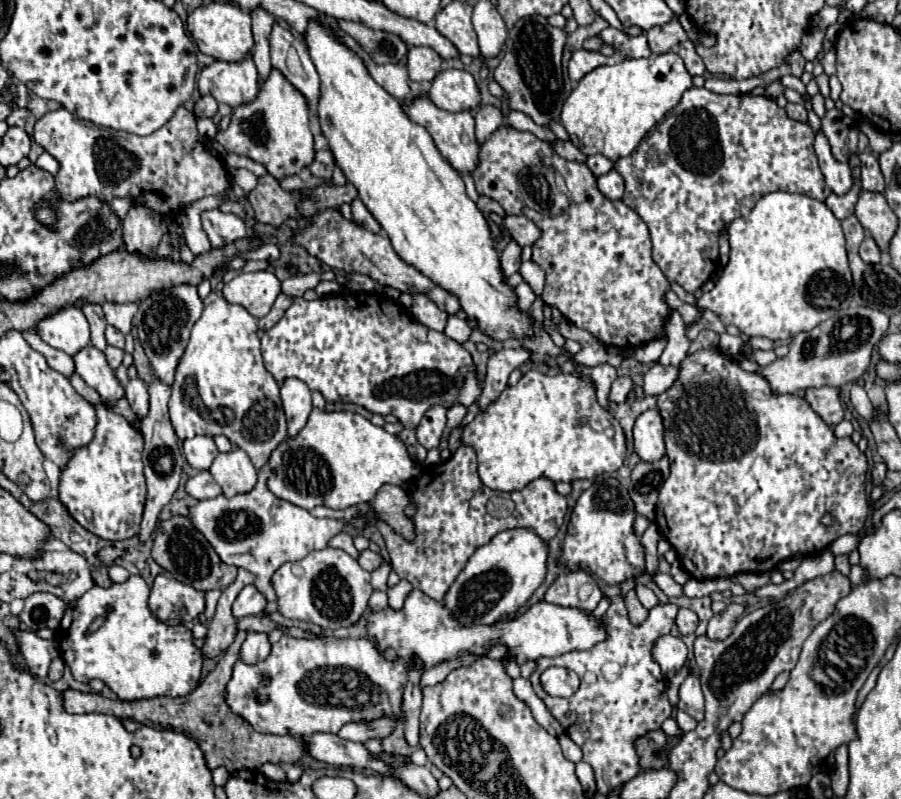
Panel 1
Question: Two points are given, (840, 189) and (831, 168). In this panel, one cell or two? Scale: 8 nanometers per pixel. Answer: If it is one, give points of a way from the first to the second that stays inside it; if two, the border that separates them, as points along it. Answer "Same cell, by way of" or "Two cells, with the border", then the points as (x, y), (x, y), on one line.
Same cell, by way of (831, 179)

